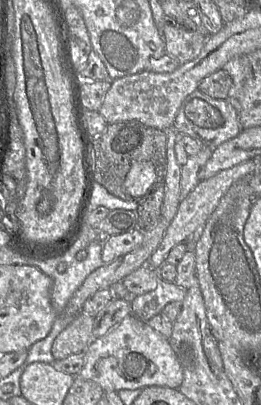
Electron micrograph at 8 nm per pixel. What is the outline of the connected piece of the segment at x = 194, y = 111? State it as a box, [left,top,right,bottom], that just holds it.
[172,89,243,149]

